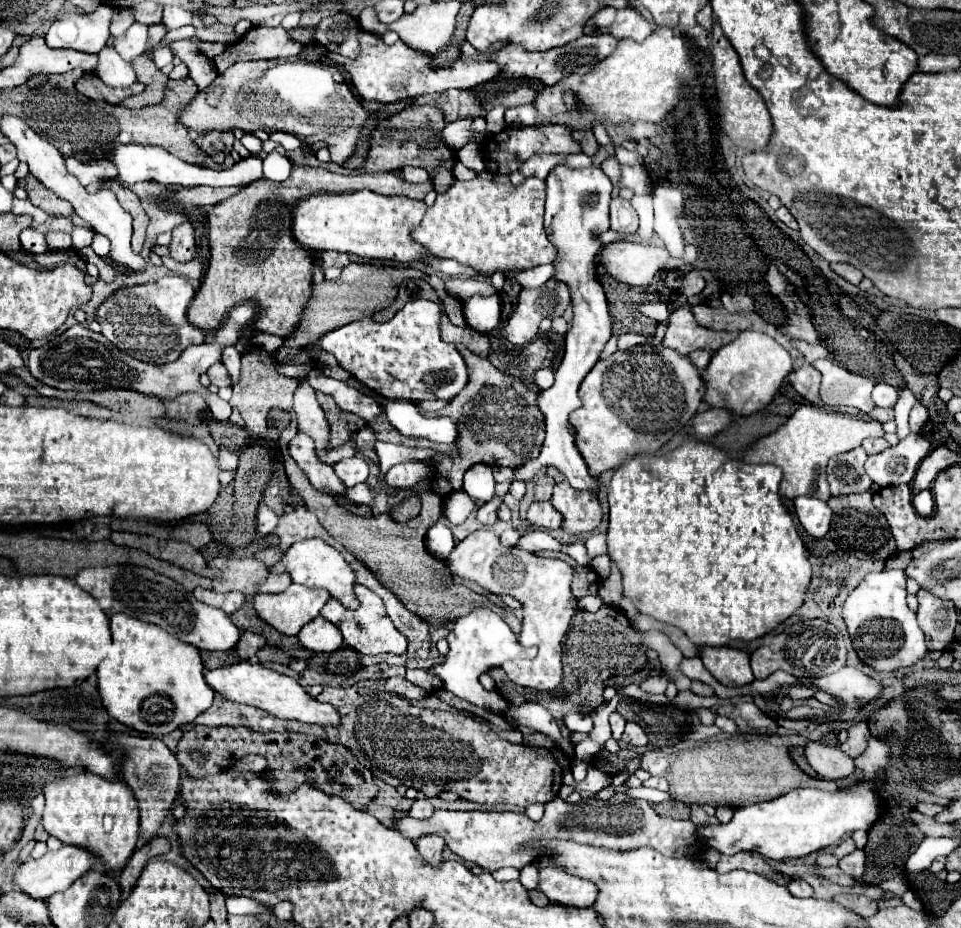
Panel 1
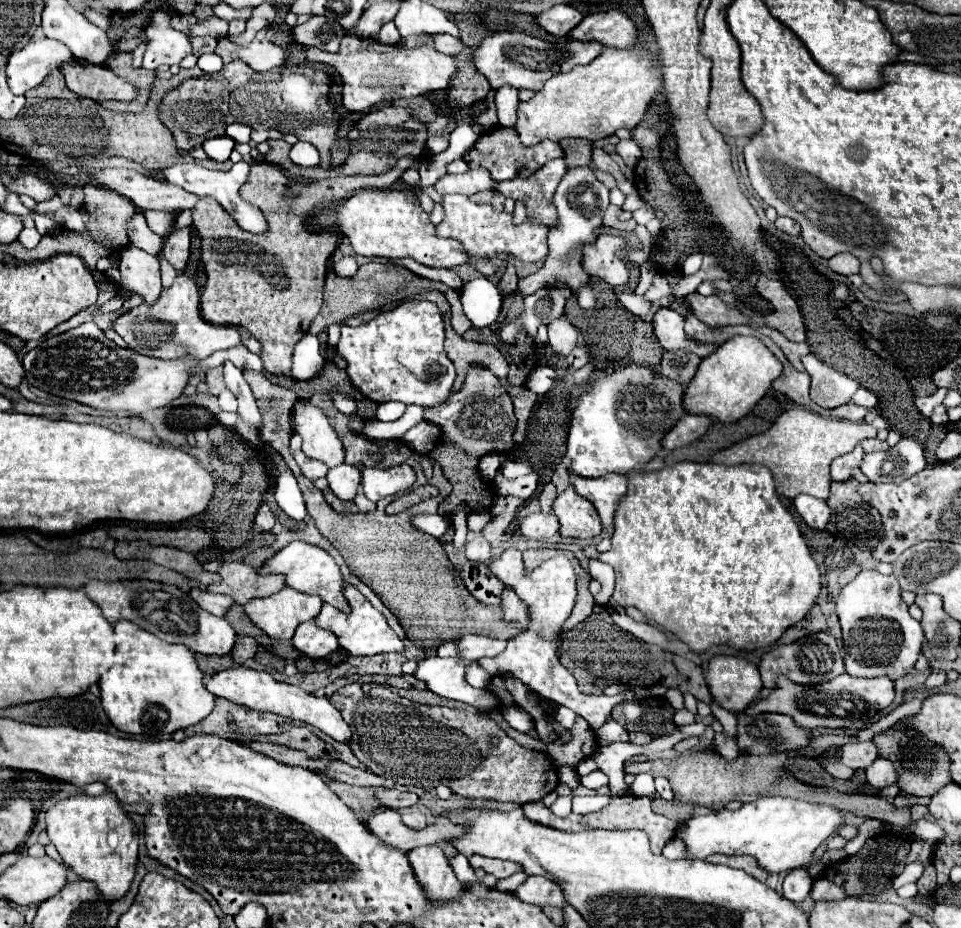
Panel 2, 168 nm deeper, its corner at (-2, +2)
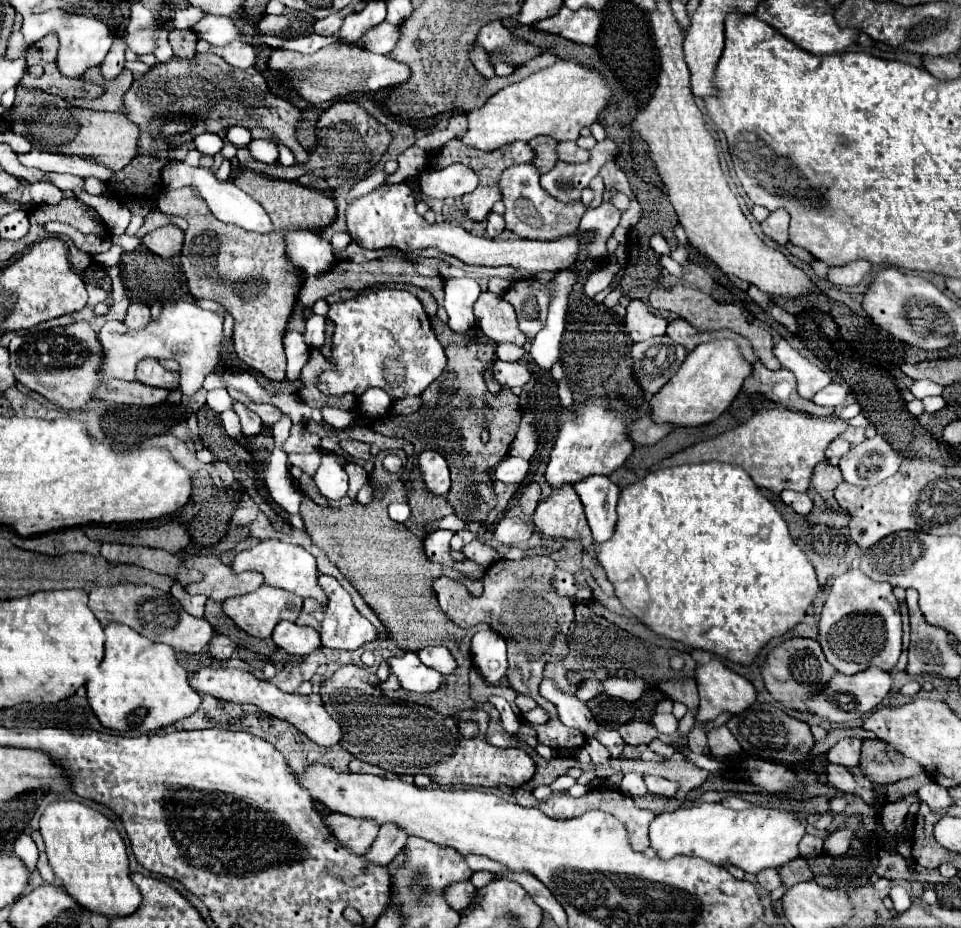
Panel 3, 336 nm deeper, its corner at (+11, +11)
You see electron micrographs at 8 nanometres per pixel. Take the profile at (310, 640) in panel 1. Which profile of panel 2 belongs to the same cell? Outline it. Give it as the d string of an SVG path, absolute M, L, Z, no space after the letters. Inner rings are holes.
M309 620L297 628L293 646L309 658L325 658L339 648L339 642L337 636L331 634L331 630L321 630L315 620Z

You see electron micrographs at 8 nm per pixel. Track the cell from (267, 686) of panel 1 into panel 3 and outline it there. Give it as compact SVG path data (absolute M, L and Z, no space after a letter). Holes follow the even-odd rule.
M204 667L198 673L190 677L190 687L198 691L200 695L212 695L216 699L224 699L230 703L252 703L264 713L288 721L294 725L300 733L304 733L310 741L314 741L320 747L332 747L340 741L342 731L340 725L324 711L320 695L290 695L280 691L274 683L270 681L260 681L252 673L240 671L240 669L214 669L214 667Z

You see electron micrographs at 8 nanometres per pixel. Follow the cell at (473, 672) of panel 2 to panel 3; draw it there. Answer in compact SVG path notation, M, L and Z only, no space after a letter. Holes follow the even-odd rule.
M426 647L418 651L424 665L440 671L442 675L450 675L456 669L456 661L450 657L450 651L446 647Z

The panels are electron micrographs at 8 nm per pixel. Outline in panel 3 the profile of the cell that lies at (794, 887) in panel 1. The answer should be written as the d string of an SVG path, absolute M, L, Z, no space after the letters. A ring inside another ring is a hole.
M762 869L758 875L756 875L756 881L760 887L764 887L766 891L774 891L776 887L782 885L780 881L780 875L776 869Z

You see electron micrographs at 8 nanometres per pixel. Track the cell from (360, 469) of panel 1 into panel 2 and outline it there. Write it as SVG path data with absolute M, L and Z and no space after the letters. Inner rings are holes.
M339 464L329 470L327 474L329 488L341 498L341 500L353 500L357 486L361 482L361 470L357 466Z

